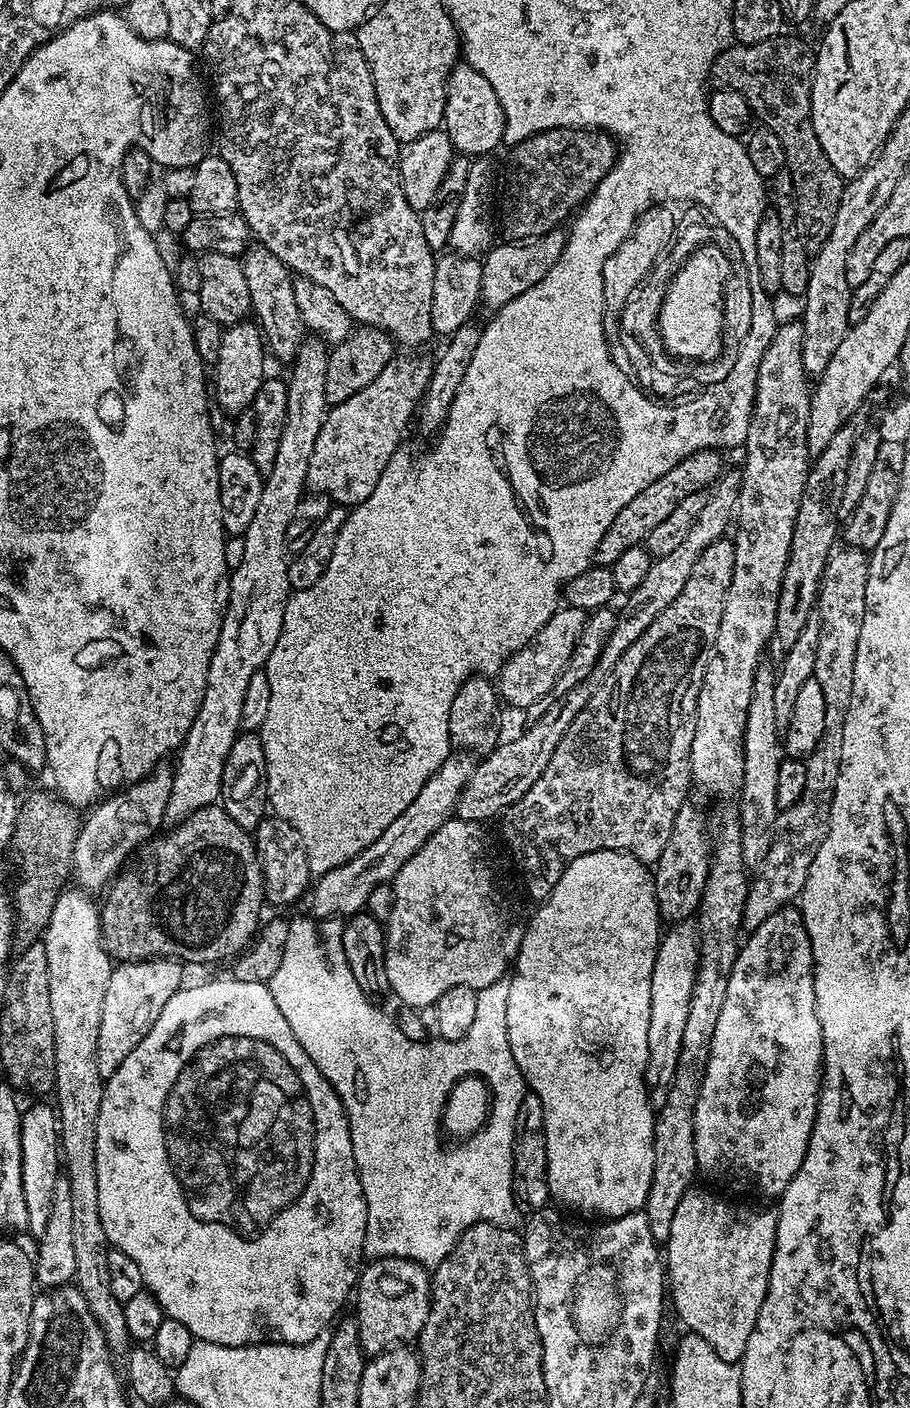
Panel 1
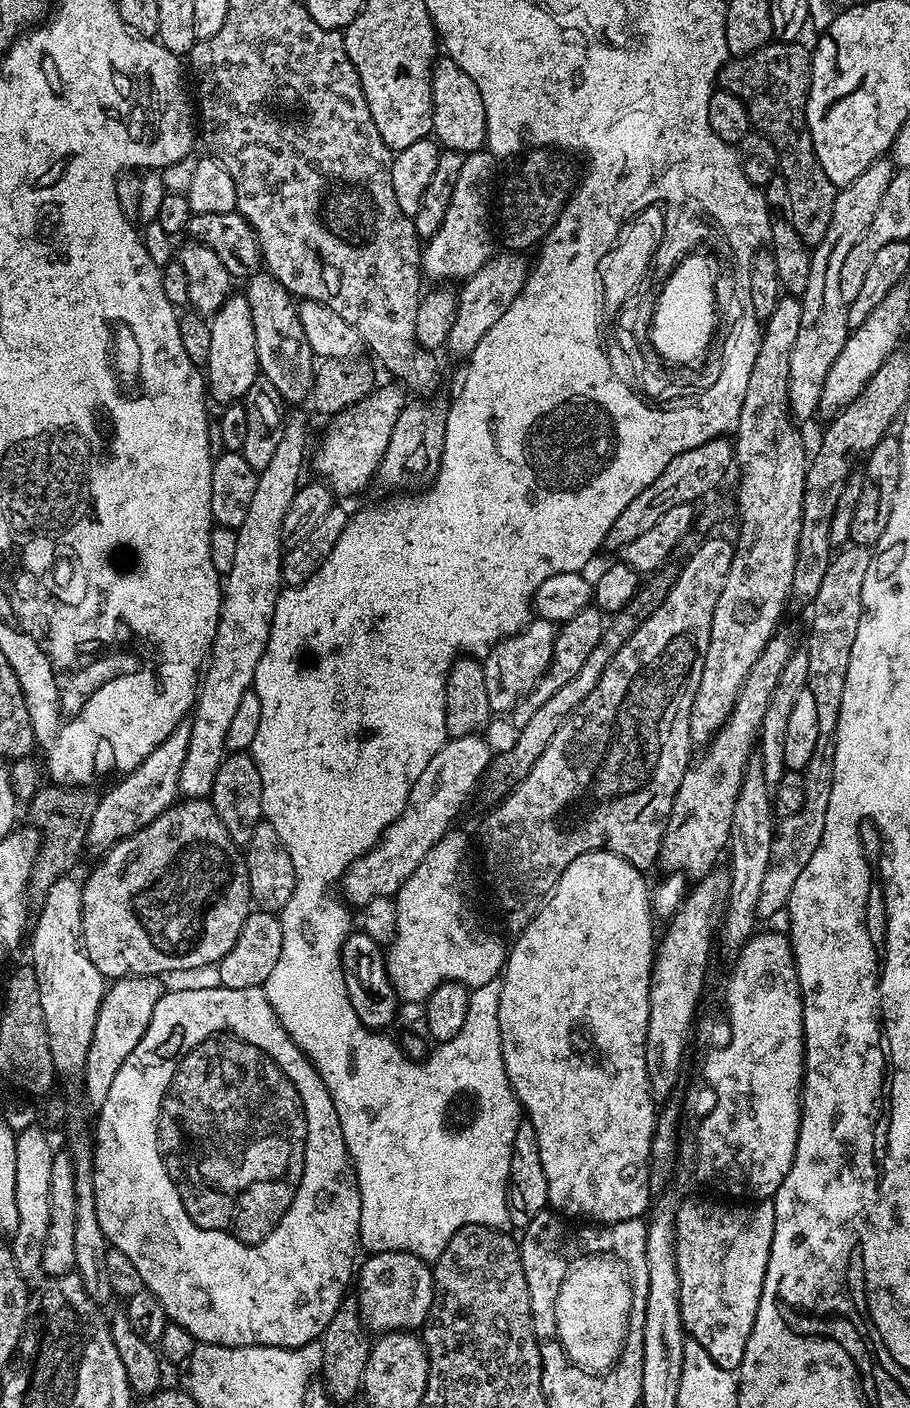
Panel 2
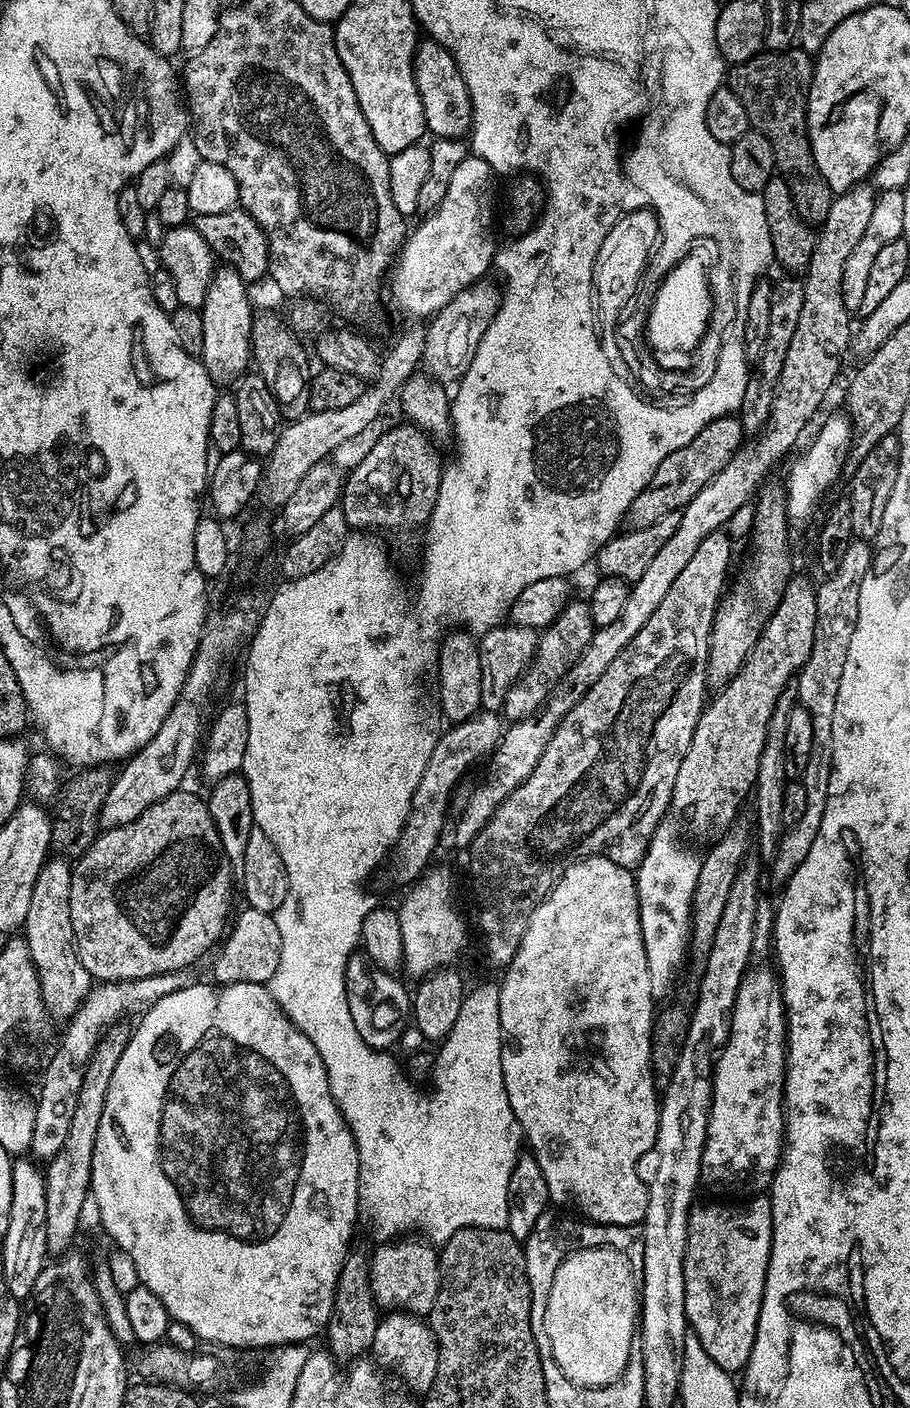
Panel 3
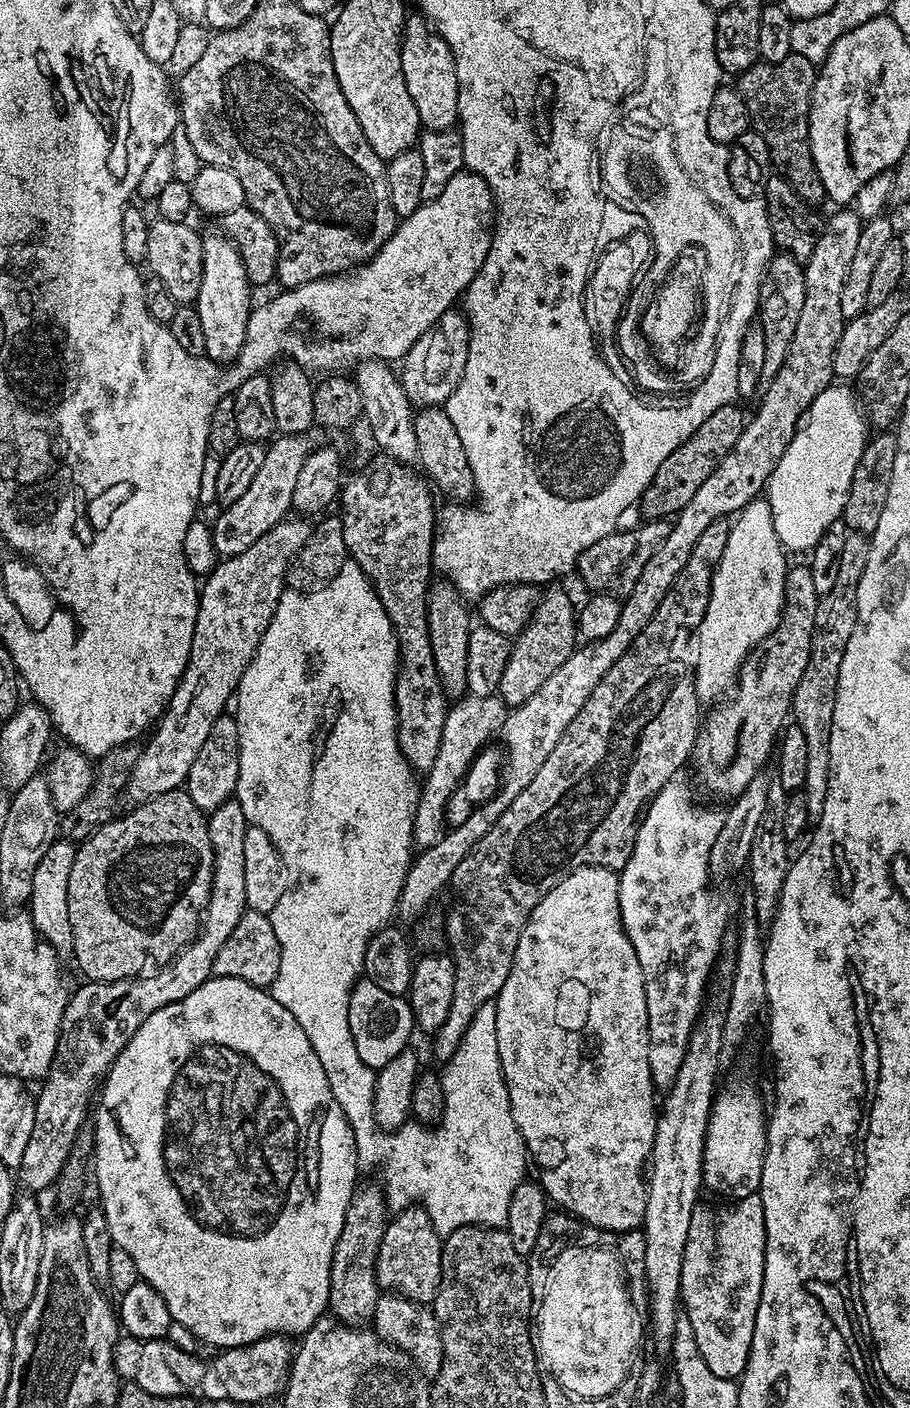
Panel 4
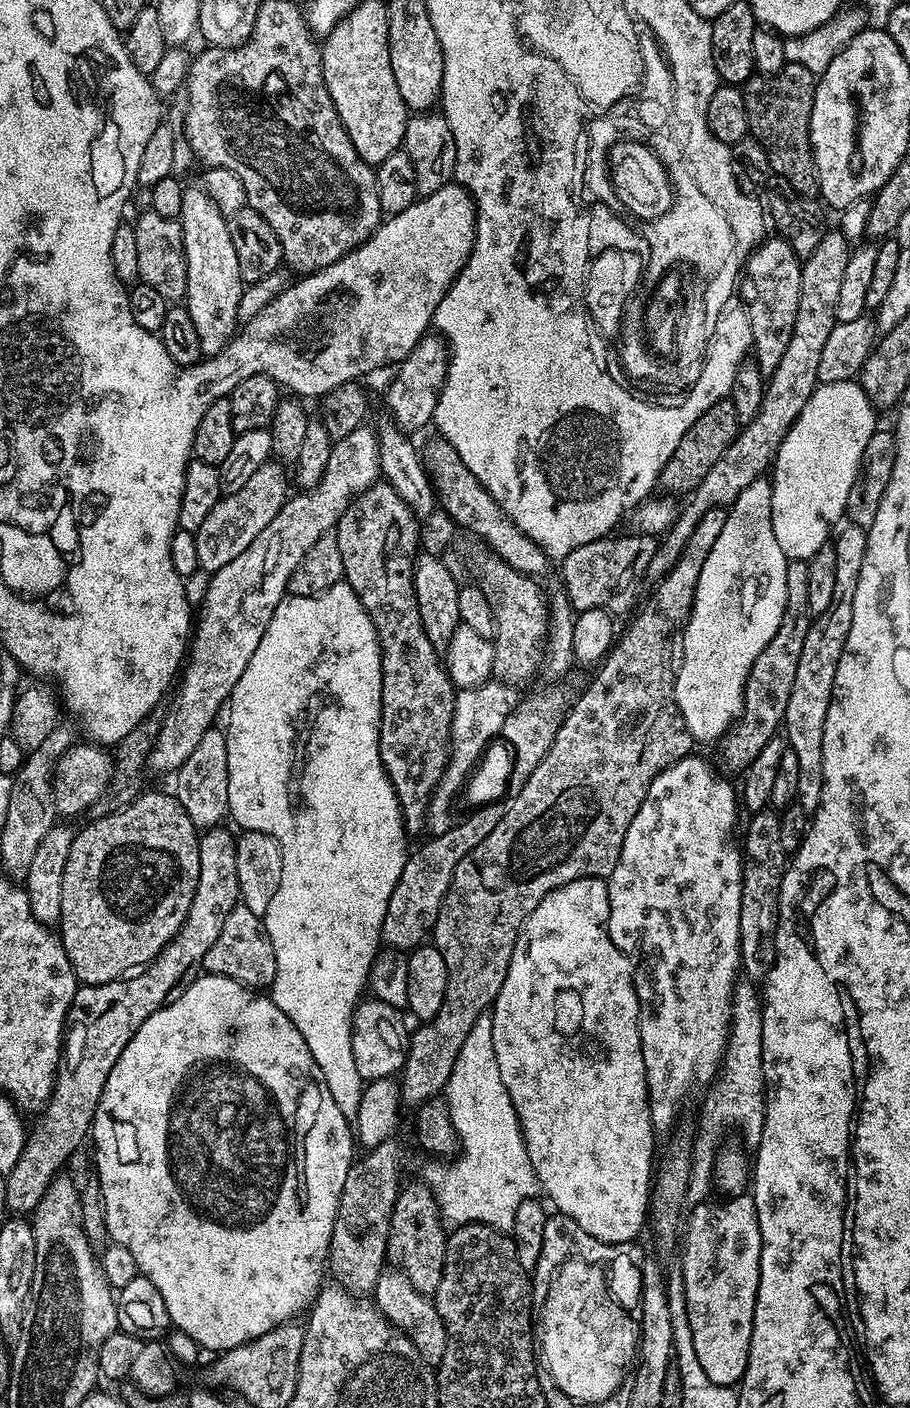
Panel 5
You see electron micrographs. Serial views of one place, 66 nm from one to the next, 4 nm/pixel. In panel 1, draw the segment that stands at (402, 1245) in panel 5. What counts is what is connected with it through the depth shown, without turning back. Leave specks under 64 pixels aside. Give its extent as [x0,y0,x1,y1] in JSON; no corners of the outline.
[354,1256,432,1357]

